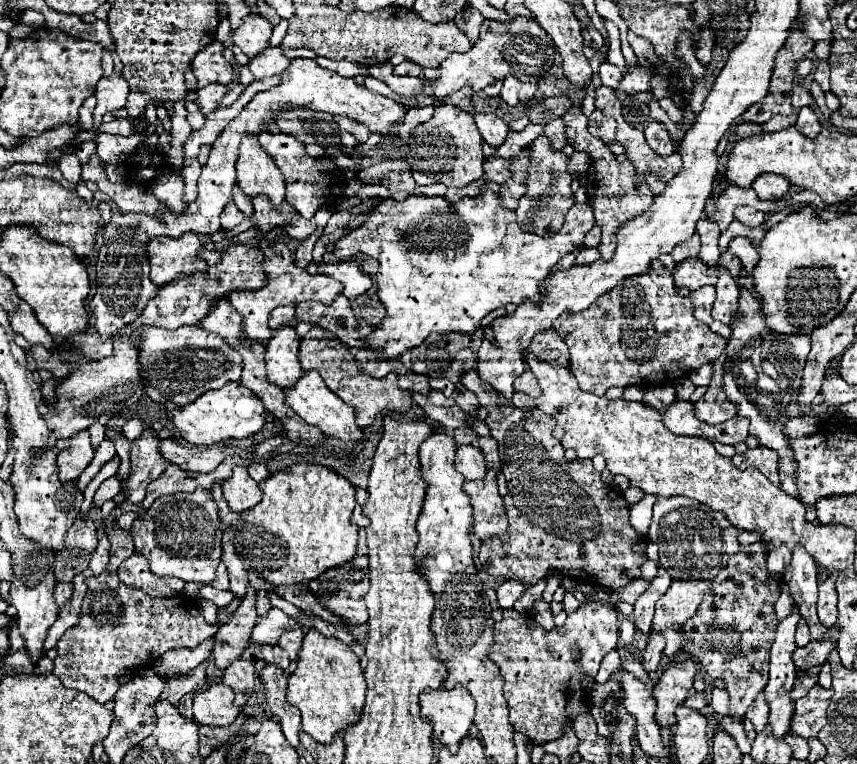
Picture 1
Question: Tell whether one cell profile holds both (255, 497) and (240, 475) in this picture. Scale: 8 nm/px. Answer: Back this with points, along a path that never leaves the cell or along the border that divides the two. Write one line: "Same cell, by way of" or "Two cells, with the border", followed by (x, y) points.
Same cell, by way of (245, 486)

